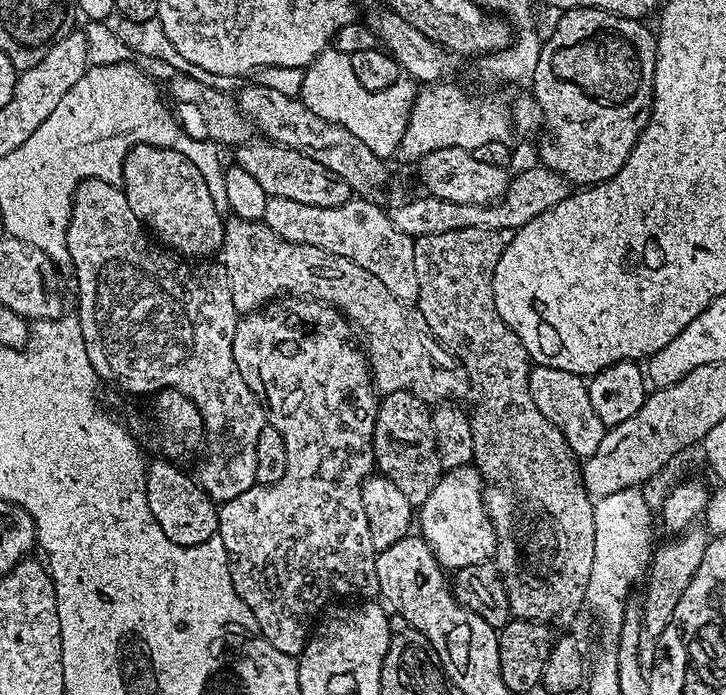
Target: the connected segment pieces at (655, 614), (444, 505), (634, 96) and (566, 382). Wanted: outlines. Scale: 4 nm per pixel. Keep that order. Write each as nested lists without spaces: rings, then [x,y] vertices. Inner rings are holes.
[[[693,526],[668,539],[672,540],[655,549],[646,573],[646,583],[643,585],[645,588],[642,632],[645,637],[658,638],[662,630],[666,630],[666,626],[672,624],[674,609],[678,607],[682,594],[686,594],[686,586],[690,586],[690,578],[698,574],[698,566],[702,566],[702,558],[706,558],[710,536],[703,527]]]
[[[475,467],[453,468],[441,475],[430,498],[419,505],[418,532],[445,570],[486,564],[495,557],[496,531],[484,510],[484,482]]]
[[[569,8],[559,13],[560,21],[552,28],[552,33],[540,45],[540,57],[538,66],[534,70],[530,81],[530,94],[536,99],[536,105],[540,107],[543,131],[548,131],[548,141],[540,148],[539,163],[559,176],[564,177],[572,186],[591,186],[601,184],[603,180],[608,180],[630,158],[630,150],[638,142],[642,130],[648,124],[648,119],[652,113],[652,87],[654,86],[654,70],[656,69],[656,36],[647,27],[647,23],[639,20],[631,20],[625,16],[615,16],[606,10],[597,8]]]
[[[541,364],[535,365],[529,371],[528,377],[534,406],[538,406],[538,410],[542,410],[542,414],[550,418],[550,422],[554,422],[558,430],[562,430],[573,456],[577,458],[593,456],[598,446],[602,446],[606,426],[602,418],[598,418],[598,413],[594,411],[594,406],[590,403],[585,377],[570,374],[566,370],[554,370],[550,366]]]

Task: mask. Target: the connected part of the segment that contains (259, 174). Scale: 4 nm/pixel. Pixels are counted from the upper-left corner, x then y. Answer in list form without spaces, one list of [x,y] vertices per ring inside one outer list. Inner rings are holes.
[[[253,138],[247,144],[239,145],[235,149],[234,160],[258,181],[268,197],[290,198],[293,202],[306,202],[306,206],[323,208],[337,208],[353,199],[352,187],[338,174],[334,174],[334,170],[326,170],[322,162],[314,162],[314,158],[306,158],[306,154],[298,154],[298,150],[293,148],[284,148],[281,144],[268,140],[258,140]]]

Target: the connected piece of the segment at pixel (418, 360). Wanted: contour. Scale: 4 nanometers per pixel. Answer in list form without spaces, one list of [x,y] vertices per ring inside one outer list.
[[[232,214],[224,221],[222,263],[230,278],[230,298],[234,298],[234,310],[237,314],[263,309],[267,300],[272,300],[283,292],[293,292],[293,297],[328,304],[351,321],[358,332],[360,327],[360,332],[364,335],[362,344],[366,349],[372,382],[381,393],[409,392],[425,402],[460,402],[463,396],[465,399],[469,395],[466,370],[451,352],[436,341],[436,335],[432,333],[430,326],[426,326],[426,318],[422,318],[415,307],[394,298],[394,294],[386,290],[385,284],[374,278],[370,270],[362,270],[358,262],[350,262],[350,258],[342,258],[342,254],[330,254],[330,250],[322,250],[318,246],[291,244],[274,234],[274,230],[267,228],[260,220],[244,220]]]

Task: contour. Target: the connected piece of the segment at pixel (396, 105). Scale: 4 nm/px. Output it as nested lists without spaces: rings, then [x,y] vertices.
[[[329,48],[305,69],[304,84],[302,84],[299,97],[308,109],[313,110],[314,114],[350,131],[350,134],[354,134],[356,138],[366,143],[374,154],[386,160],[395,155],[396,148],[401,144],[402,135],[405,133],[406,123],[409,121],[419,89],[417,81],[411,76],[402,74],[397,82],[387,87],[386,90],[368,91],[354,75],[351,55]]]

